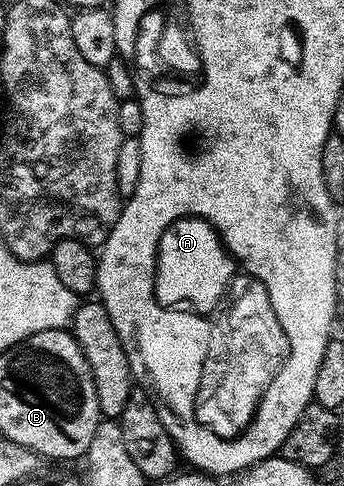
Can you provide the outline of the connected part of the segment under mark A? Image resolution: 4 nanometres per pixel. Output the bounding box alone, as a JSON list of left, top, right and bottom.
[152,211,238,316]

